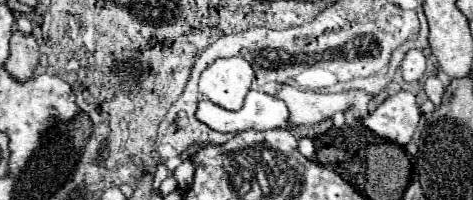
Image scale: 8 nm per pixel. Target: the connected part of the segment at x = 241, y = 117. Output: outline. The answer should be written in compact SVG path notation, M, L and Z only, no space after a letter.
M250 91L244 107L238 111L226 111L212 101L204 99L198 105L196 117L206 123L210 129L220 133L240 133L248 129L266 131L266 129L278 129L278 127L290 127L290 111L286 109L286 103L278 97L272 97L262 91Z

